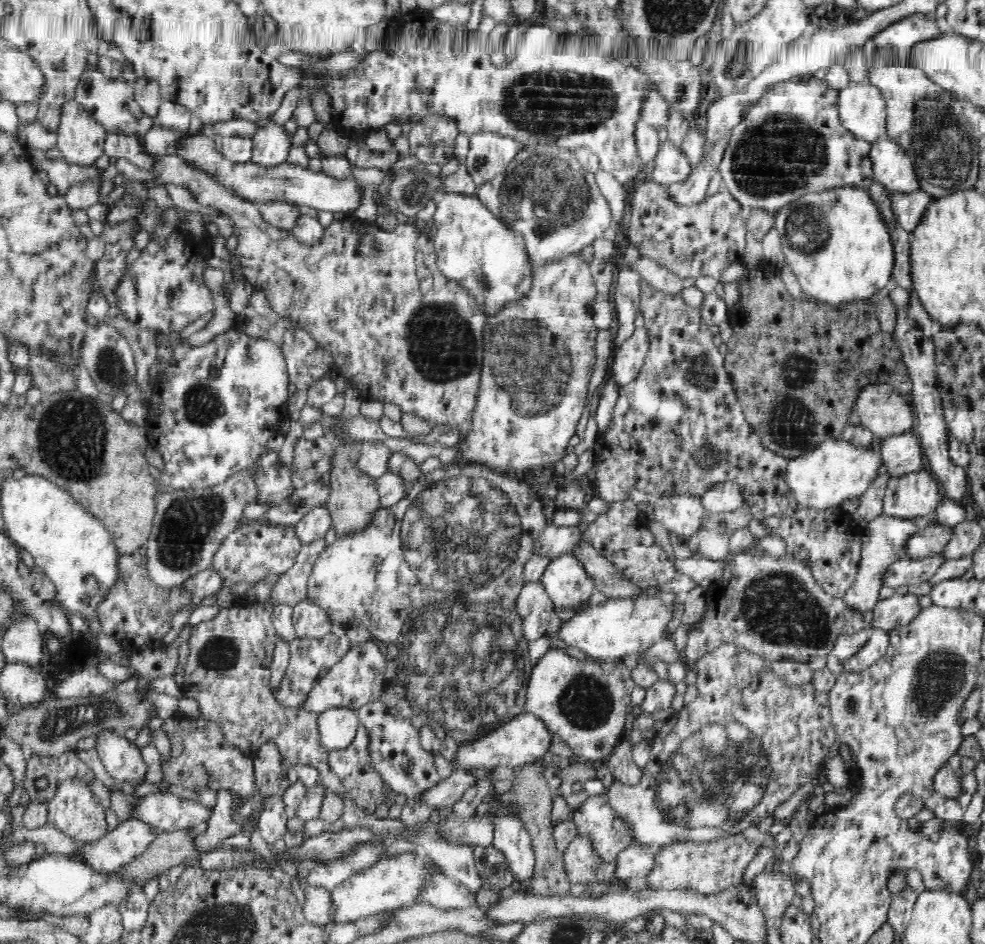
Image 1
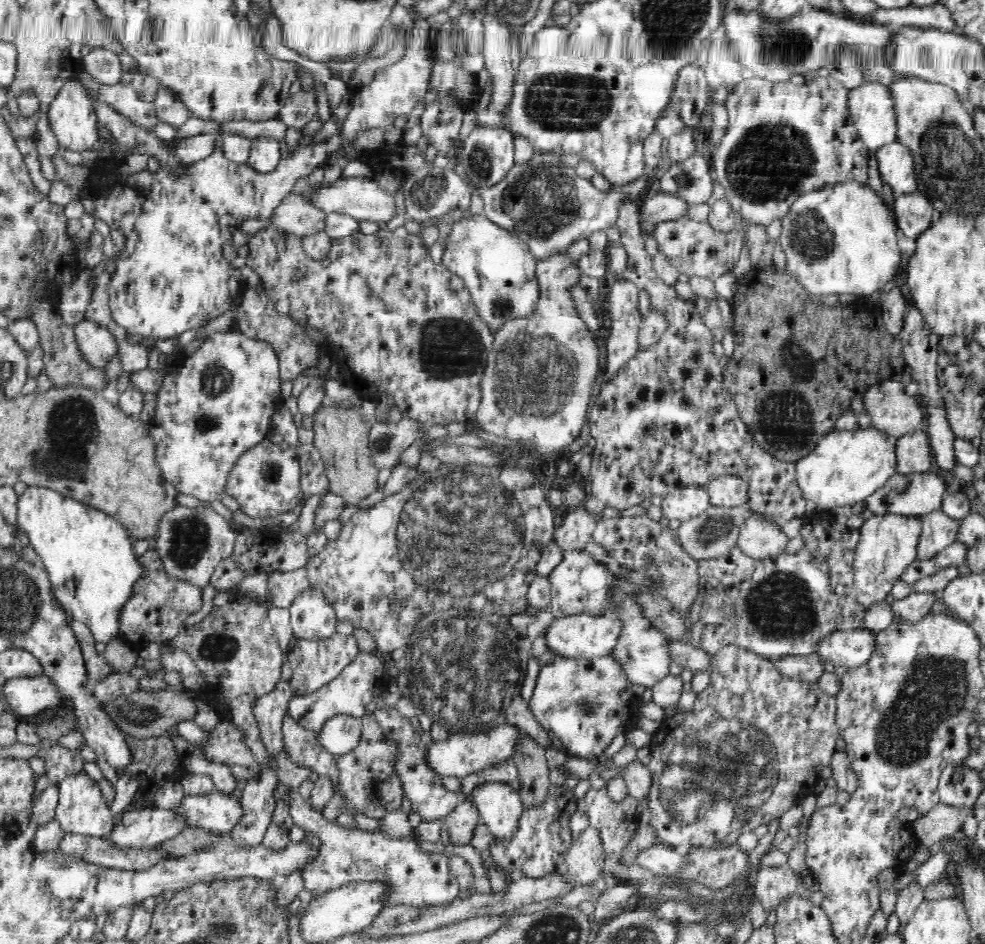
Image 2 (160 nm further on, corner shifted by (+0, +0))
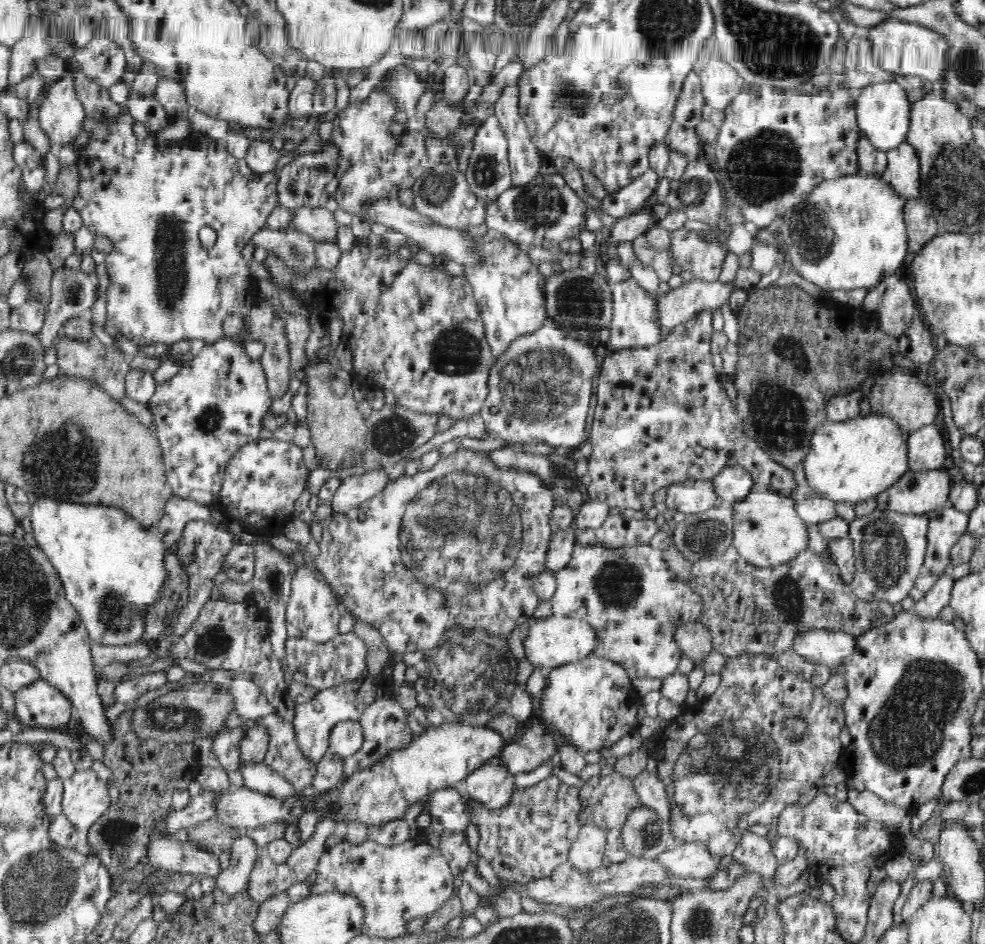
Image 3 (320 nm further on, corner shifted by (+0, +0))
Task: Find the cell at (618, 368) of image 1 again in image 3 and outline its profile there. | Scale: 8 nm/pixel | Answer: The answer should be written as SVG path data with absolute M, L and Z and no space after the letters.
M694 278L684 281L680 288L658 294L655 298L655 321L661 334L666 337L678 324L708 309L722 306L736 288L738 286L735 282L706 282Z

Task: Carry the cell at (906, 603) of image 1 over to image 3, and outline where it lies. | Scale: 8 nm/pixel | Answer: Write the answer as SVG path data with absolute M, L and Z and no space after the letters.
M950 571L940 575L934 586L922 598L915 601L910 609L912 613L922 619L940 616L941 610L949 605L954 580Z

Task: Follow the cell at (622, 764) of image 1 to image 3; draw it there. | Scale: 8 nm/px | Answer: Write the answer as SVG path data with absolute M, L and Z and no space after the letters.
M646 769L632 779L633 789L641 806L658 814L663 822L668 822L672 812L675 812L671 799L668 800L668 792L665 791L663 782L657 774Z

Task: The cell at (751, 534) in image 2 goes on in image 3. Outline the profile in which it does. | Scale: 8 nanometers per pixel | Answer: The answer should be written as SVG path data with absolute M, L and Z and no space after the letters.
M754 486L743 502L732 505L734 511L733 546L749 564L773 567L794 559L808 549L807 525L797 515L793 500Z

